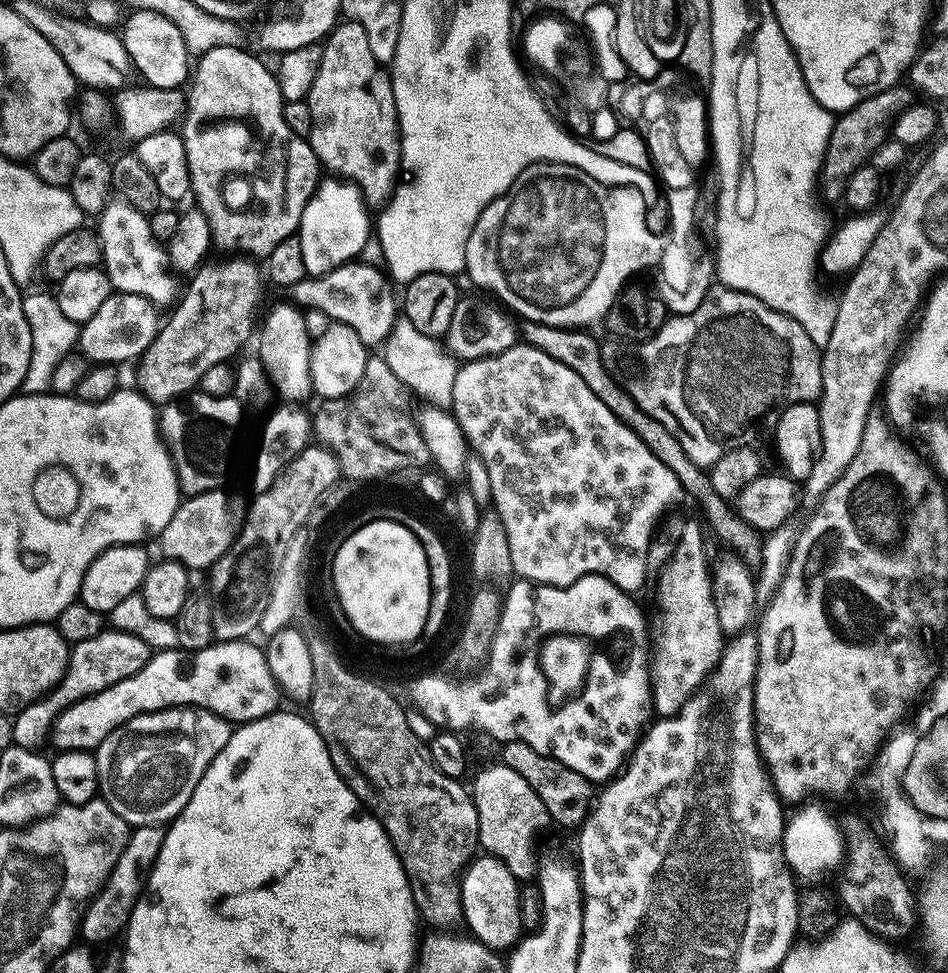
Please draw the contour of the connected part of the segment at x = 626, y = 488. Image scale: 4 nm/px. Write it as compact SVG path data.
M517 342L510 350L497 356L487 356L481 360L469 360L461 363L454 378L453 404L450 409L455 416L458 426L462 426L462 434L468 439L469 449L479 456L480 461L486 466L486 474L490 474L490 490L492 491L491 507L500 517L502 526L506 530L506 538L510 542L510 562L513 573L521 580L530 580L533 584L553 584L555 588L565 588L583 576L604 576L614 586L618 586L629 594L636 591L644 584L644 579L649 579L647 570L647 551L654 542L652 536L656 532L656 523L660 515L667 508L675 506L682 500L682 489L678 478L674 478L674 470L662 466L654 454L618 417L610 414L610 406L586 386L586 382L570 366L562 366L558 358L550 358L550 354L542 354L542 350L531 348L528 344Z

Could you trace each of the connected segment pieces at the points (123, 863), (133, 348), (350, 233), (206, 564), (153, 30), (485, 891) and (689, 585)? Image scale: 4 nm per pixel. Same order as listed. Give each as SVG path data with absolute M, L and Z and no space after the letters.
M158 824L131 829L126 846L122 850L122 858L118 858L114 870L108 875L100 891L88 901L88 906L81 915L78 936L85 945L104 944L116 935L117 939L127 929L132 908L139 902L148 886L148 873L152 871L162 850L164 834L165 829Z
M113 291L106 302L94 310L89 320L83 321L78 332L79 351L93 365L120 366L123 360L135 361L148 349L148 344L154 342L156 333L160 331L162 316L156 312L159 312L157 305L145 296Z
M326 178L306 204L298 233L302 242L302 260L308 276L321 276L339 265L353 261L370 236L366 202L355 184L339 178Z
M215 488L209 492L198 492L181 499L180 505L158 537L160 556L177 560L189 570L195 568L211 569L230 550L240 533L240 525L246 515L245 501L240 501L234 493L224 488Z
M137 8L129 11L128 21L124 24L122 39L126 46L131 67L140 71L145 85L154 88L180 88L190 76L190 57L186 42L182 42L182 33L170 18L154 10Z
M487 854L477 855L460 880L460 893L464 924L475 939L493 950L511 950L520 943L525 931L520 917L522 888L501 860Z
M677 540L675 545L671 560L658 578L662 620L660 633L654 636L654 651L650 656L652 705L655 715L660 718L679 714L688 700L703 688L726 647L726 637L718 622L718 610L714 610L707 547L701 543L694 550L686 550L684 544Z

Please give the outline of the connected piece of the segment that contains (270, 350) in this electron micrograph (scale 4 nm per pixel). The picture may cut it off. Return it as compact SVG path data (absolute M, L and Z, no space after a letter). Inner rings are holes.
M295 303L280 304L272 309L264 320L264 325L259 325L258 340L260 336L260 349L258 355L264 364L268 379L275 391L285 396L285 401L300 402L309 395L312 389L312 346L313 340L308 337L304 312Z

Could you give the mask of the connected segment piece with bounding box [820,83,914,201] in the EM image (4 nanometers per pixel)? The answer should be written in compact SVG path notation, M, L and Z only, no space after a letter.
M899 83L893 88L866 97L862 102L858 102L858 106L841 111L835 117L825 150L824 163L820 168L822 196L825 201L839 201L843 197L844 181L854 174L854 170L865 167L871 161L872 154L878 150L878 146L882 146L892 136L892 125L912 103L913 89Z

